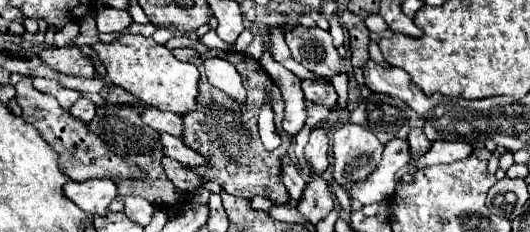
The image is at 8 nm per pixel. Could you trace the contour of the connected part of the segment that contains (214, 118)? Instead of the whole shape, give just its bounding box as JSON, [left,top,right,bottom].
[173,47,291,205]

